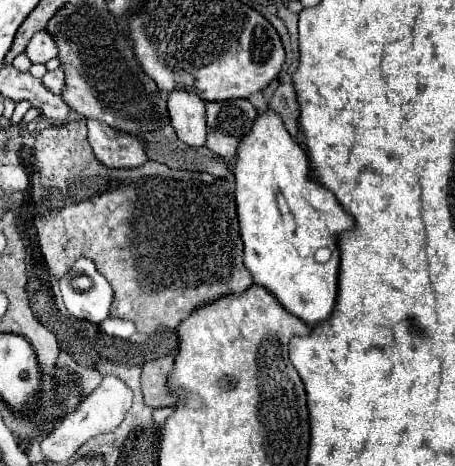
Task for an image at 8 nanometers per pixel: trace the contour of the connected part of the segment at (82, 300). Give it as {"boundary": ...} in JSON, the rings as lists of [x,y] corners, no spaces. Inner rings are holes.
{"boundary":[[[79,259],[69,275],[61,279],[61,293],[67,311],[91,323],[103,323],[109,317],[113,303],[113,291],[107,279],[93,267],[93,261]],[[77,277],[87,277],[89,281],[77,281]]]}

